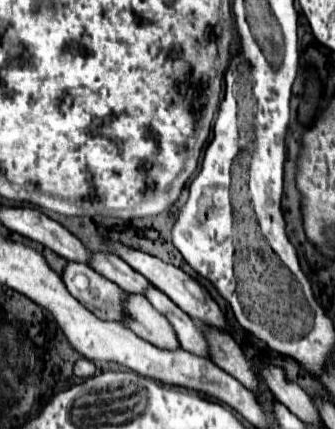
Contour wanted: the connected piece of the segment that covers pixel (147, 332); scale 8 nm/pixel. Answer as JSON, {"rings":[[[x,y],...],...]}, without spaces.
{"rings":[[[128,295],[126,311],[128,311],[128,317],[124,325],[132,329],[138,337],[146,339],[148,343],[160,349],[168,349],[168,351],[174,351],[176,347],[180,347],[176,333],[172,325],[168,323],[168,319],[160,315],[148,303],[148,299],[144,299],[144,295]]]}

